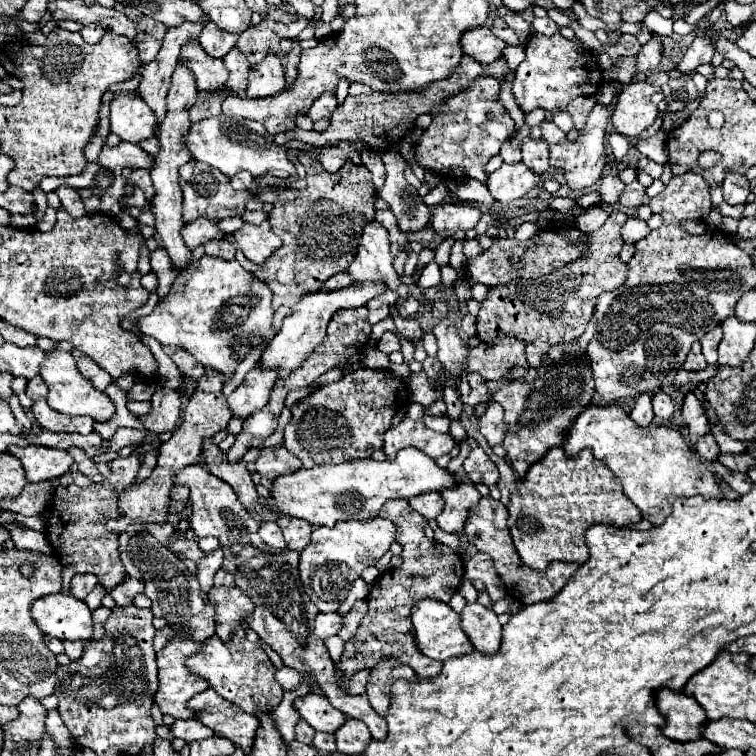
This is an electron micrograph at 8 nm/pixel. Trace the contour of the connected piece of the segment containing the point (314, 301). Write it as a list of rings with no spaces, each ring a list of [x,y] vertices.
[[[364,282],[364,286],[352,286],[350,284],[348,288],[340,288],[340,290],[334,290],[334,292],[318,290],[316,294],[308,294],[308,298],[304,298],[304,302],[298,302],[292,308],[292,314],[284,318],[280,332],[274,336],[274,340],[270,342],[270,346],[264,350],[262,358],[258,360],[258,366],[262,366],[262,368],[274,368],[278,372],[276,380],[286,380],[294,370],[298,370],[302,366],[302,362],[306,358],[310,358],[310,354],[314,352],[314,348],[324,342],[326,326],[328,326],[332,314],[338,308],[366,306],[368,300],[372,300],[374,296],[378,296],[382,292],[384,292],[384,286],[376,286],[374,282]]]

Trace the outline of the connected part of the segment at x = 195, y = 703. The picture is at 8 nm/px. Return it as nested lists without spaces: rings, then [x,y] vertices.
[[[214,688],[196,694],[190,706],[192,710],[196,710],[196,718],[208,728],[216,730],[218,736],[228,738],[246,754],[252,752],[252,744],[260,728],[260,720],[256,716],[246,714],[236,704],[228,702],[226,698],[220,698],[220,694],[216,694]]]

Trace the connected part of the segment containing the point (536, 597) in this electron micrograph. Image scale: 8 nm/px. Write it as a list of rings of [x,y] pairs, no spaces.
[[[490,496],[488,498],[480,498],[480,502],[474,506],[474,510],[470,512],[470,516],[466,520],[464,534],[466,534],[468,542],[474,544],[480,552],[486,552],[486,554],[492,556],[496,572],[498,572],[508,596],[512,600],[524,604],[524,606],[554,598],[578,570],[576,564],[568,564],[568,562],[554,562],[552,568],[548,568],[546,572],[536,572],[536,570],[528,568],[520,560],[520,556],[516,554],[516,548],[512,544],[510,530],[508,530],[508,510],[498,500],[490,498]]]

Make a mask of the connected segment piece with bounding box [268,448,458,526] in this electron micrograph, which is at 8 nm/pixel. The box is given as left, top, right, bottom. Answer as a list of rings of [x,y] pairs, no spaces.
[[[406,448],[400,450],[394,460],[376,462],[372,458],[366,458],[340,464],[318,464],[310,470],[302,468],[294,474],[280,476],[272,484],[272,496],[268,500],[268,506],[316,526],[334,526],[342,520],[374,520],[386,500],[410,500],[412,496],[420,496],[426,492],[452,490],[456,488],[456,484],[456,474],[440,468],[430,456],[426,456],[418,448]]]

